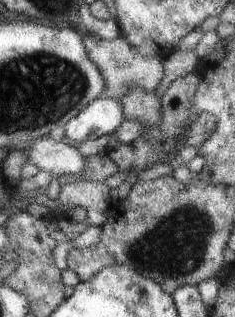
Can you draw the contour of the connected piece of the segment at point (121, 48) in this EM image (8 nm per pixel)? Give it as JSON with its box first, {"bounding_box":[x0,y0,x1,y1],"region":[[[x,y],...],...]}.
{"bounding_box":[82,32,162,104],"region":[[[82,32],[82,44],[84,52],[88,56],[88,60],[98,68],[102,80],[104,80],[104,88],[102,91],[109,95],[110,100],[116,100],[118,104],[122,104],[122,96],[126,94],[129,86],[138,86],[146,92],[154,91],[154,88],[162,78],[162,63],[156,58],[142,58],[136,48],[128,46],[120,35],[112,40],[102,40],[96,36],[90,36],[86,32]]]}

